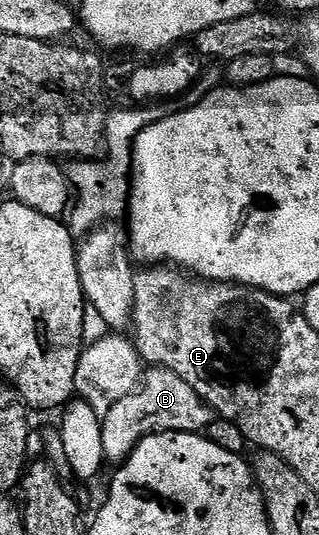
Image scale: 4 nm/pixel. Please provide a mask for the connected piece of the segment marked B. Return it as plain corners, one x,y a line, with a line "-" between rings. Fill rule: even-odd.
151,367
144,370
138,387
117,401
107,415
102,416
103,458
108,464
122,464
131,450
147,435
159,435
163,431
199,433
211,424
212,418
211,408
195,392
193,385
181,381
181,377
169,369

